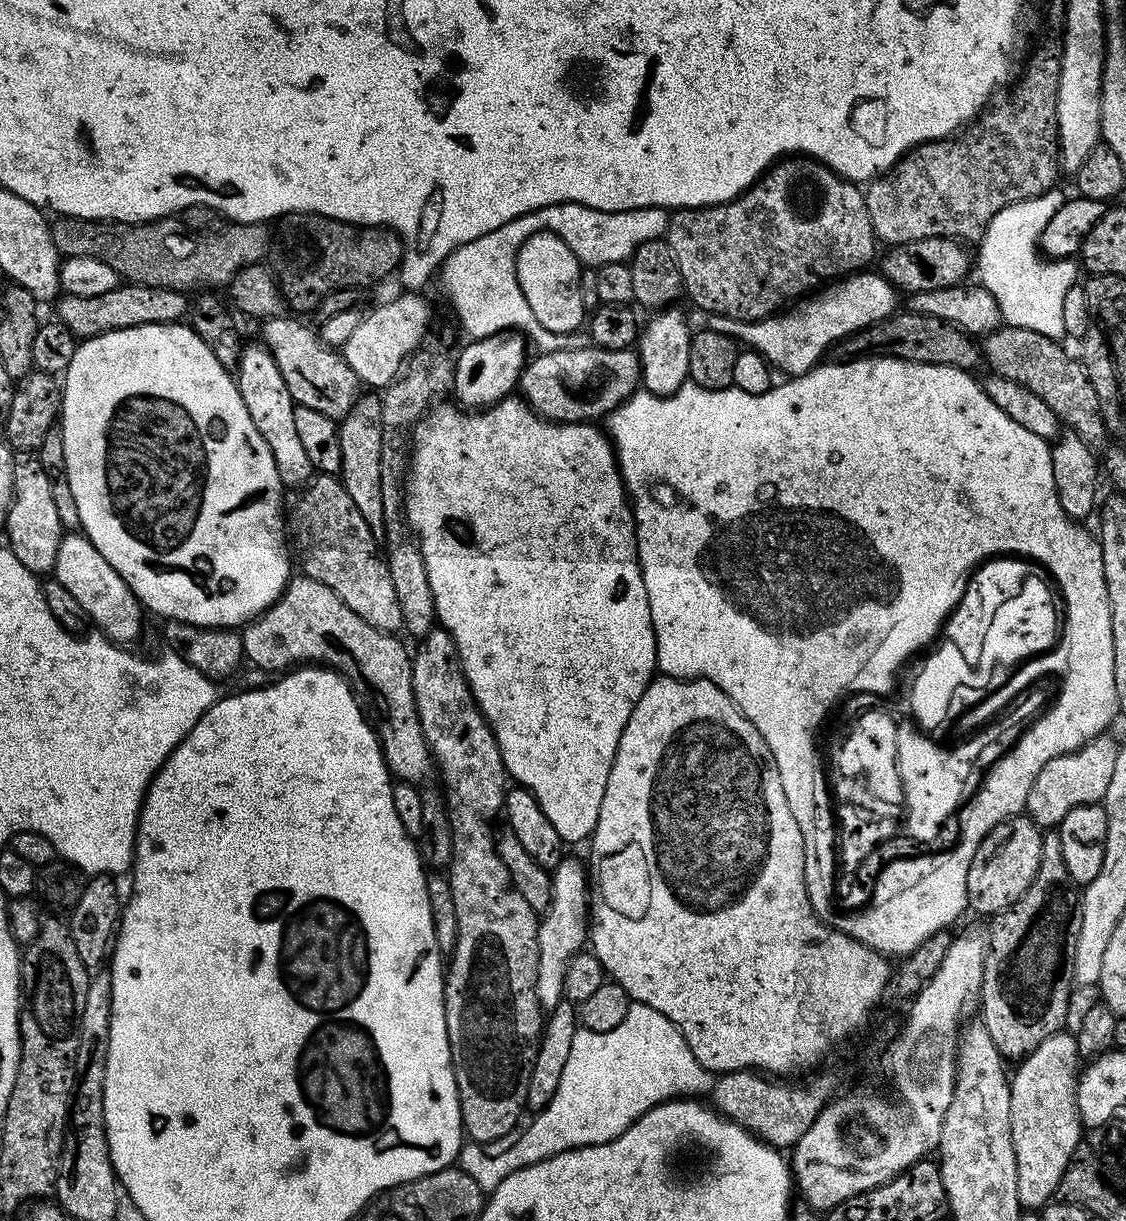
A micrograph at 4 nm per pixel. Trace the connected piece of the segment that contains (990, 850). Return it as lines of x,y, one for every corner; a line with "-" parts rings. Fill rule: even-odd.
1027,814
1011,816
991,828
970,860
970,870
966,870
968,908
984,916
991,912
1002,914
1016,899
1022,898
1038,874
1044,835

